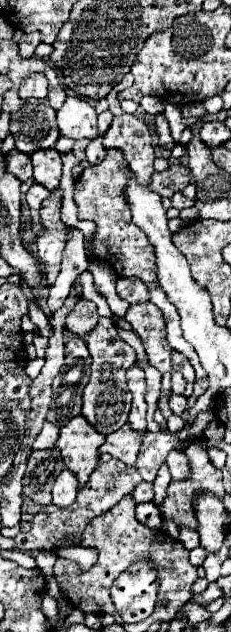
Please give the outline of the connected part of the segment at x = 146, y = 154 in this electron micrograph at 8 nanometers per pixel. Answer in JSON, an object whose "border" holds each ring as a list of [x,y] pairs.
{"border":[[[128,73],[128,75],[124,77],[124,81],[118,83],[118,85],[106,95],[106,99],[108,99],[108,103],[110,103],[110,111],[112,111],[112,115],[114,115],[114,121],[112,121],[110,129],[104,133],[104,141],[102,141],[102,145],[104,145],[104,149],[120,149],[120,151],[124,153],[124,157],[126,157],[128,167],[134,171],[136,179],[138,179],[142,185],[148,185],[148,181],[150,181],[150,177],[152,177],[152,173],[154,173],[152,163],[154,163],[154,159],[156,159],[150,129],[148,129],[148,125],[146,125],[142,119],[124,113],[122,107],[120,107],[120,101],[116,99],[116,93],[120,93],[120,91],[126,89],[126,87],[130,87],[132,83],[134,83],[134,75]]]}

